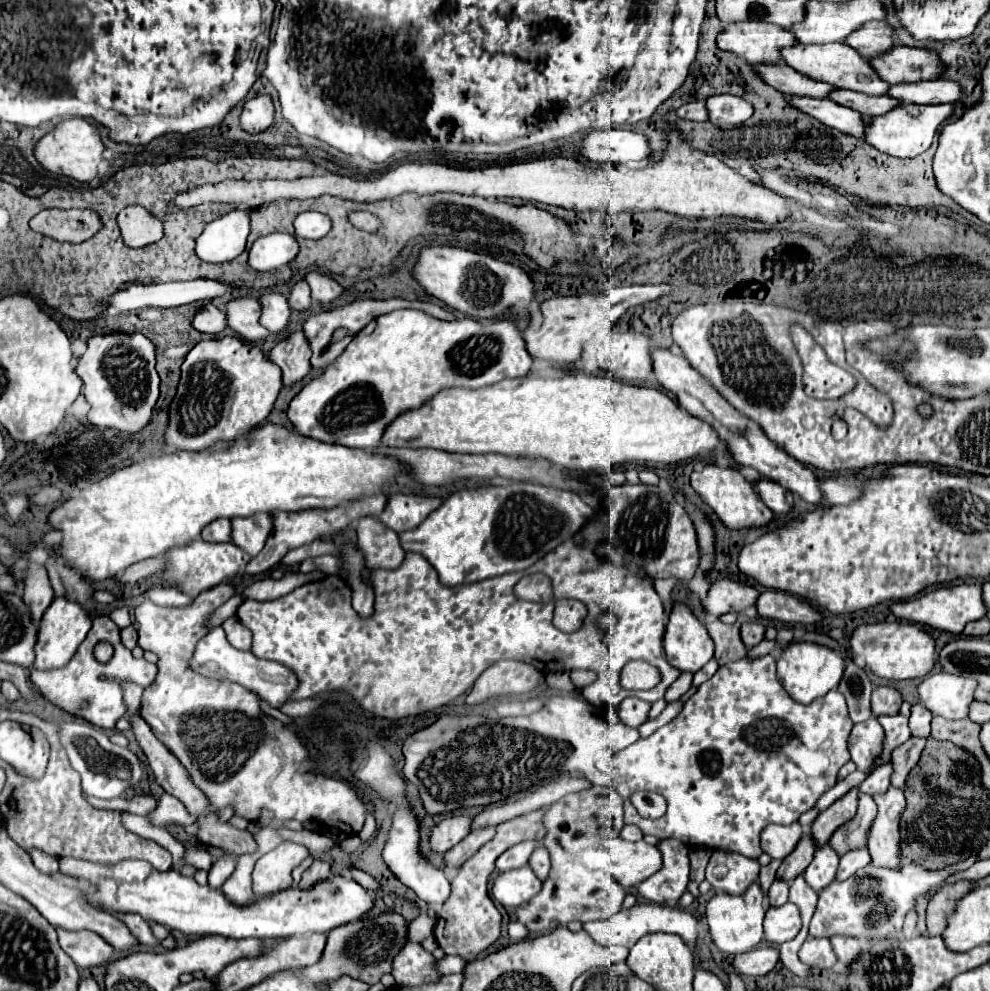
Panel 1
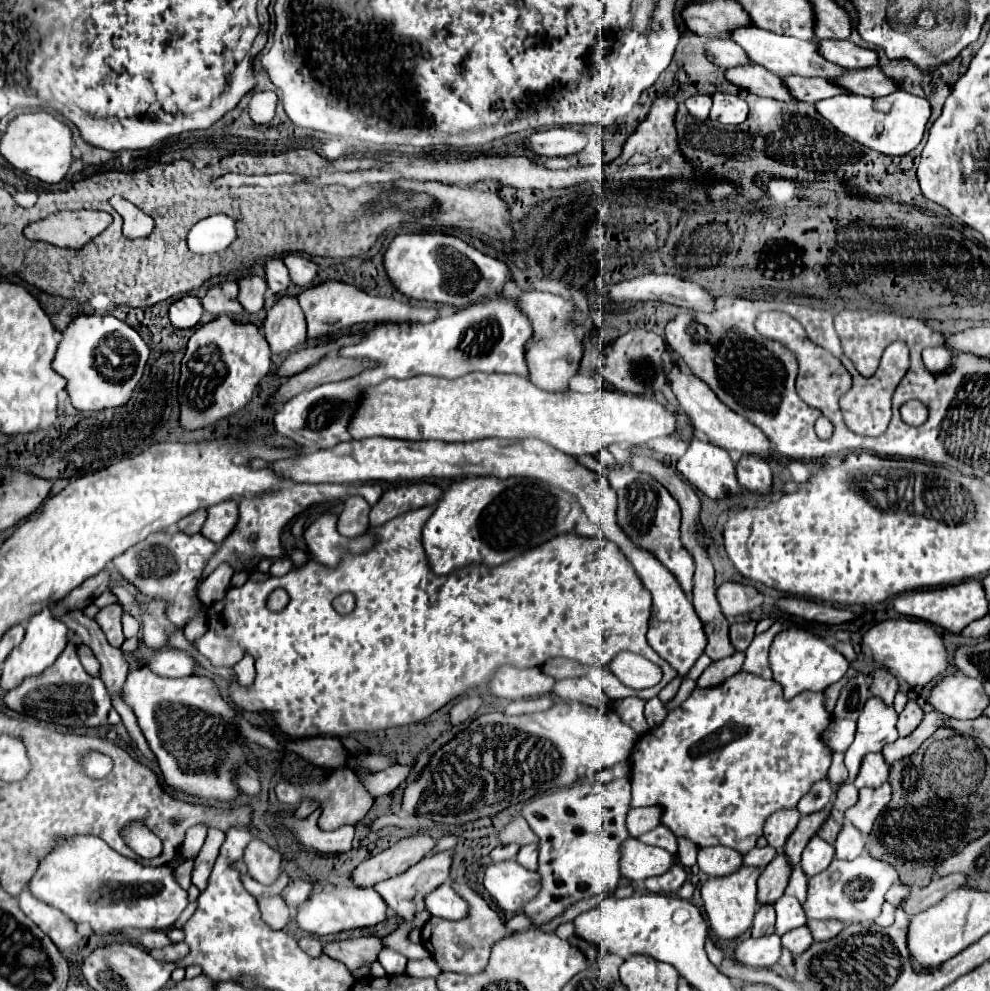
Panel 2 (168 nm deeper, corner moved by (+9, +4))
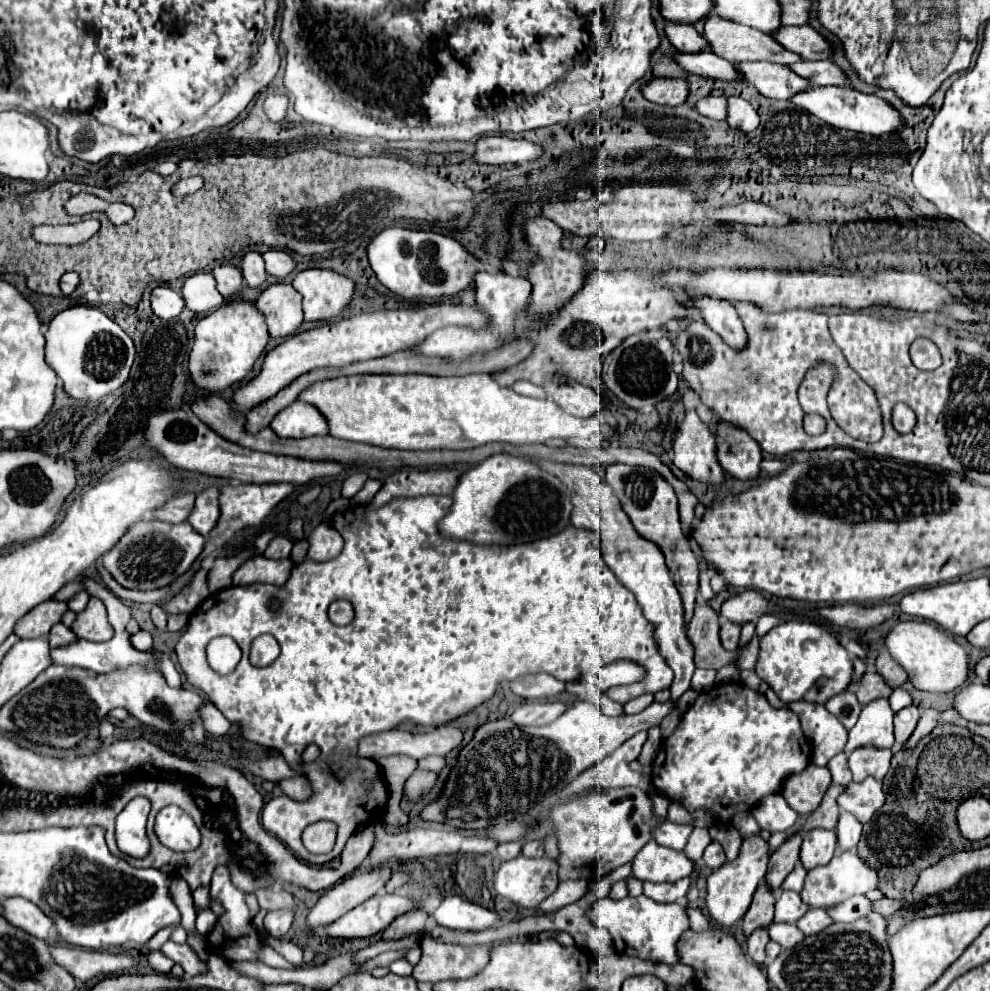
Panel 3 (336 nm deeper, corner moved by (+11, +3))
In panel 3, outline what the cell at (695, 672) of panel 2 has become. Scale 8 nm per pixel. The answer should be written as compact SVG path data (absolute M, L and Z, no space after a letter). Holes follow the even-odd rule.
M695 670L693 680L691 680L691 688L697 692L709 690L715 684L715 670Z

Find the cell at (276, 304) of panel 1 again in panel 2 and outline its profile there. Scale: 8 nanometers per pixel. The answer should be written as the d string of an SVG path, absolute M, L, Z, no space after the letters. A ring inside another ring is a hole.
M245 277L239 281L239 301L243 303L247 313L255 315L263 309L265 291L267 291L267 281L263 277Z

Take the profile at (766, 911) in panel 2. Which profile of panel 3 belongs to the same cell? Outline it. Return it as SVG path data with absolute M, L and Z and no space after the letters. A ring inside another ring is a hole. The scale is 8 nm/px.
M765 928L753 932L753 936L747 938L747 952L745 952L745 956L757 966L765 966L765 960L767 960L765 958L765 944L767 942L769 942L769 934L767 934Z

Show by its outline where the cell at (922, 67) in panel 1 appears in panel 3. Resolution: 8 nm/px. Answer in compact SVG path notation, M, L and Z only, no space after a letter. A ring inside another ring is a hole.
M779 26L771 32L773 40L777 40L787 50L799 54L805 60L827 60L831 58L829 42L817 34L811 26Z

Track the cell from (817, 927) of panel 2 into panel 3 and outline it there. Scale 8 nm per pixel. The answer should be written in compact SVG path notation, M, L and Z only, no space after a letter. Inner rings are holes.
M811 908L805 916L801 916L797 920L797 928L805 934L805 936L813 936L821 930L825 930L833 920L829 920L827 912L823 908Z

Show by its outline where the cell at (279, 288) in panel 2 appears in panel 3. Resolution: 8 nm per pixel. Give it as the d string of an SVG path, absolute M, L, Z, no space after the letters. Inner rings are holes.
M245 252L243 262L241 262L241 274L243 274L243 280L251 288L257 288L265 282L267 272L265 272L265 264L263 264L259 252Z

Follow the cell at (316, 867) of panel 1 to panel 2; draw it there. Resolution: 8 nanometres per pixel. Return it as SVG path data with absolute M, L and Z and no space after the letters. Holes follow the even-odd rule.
M295 877L289 881L289 885L281 891L281 897L287 901L289 907L299 907L299 903L303 903L313 891L313 883L301 877Z

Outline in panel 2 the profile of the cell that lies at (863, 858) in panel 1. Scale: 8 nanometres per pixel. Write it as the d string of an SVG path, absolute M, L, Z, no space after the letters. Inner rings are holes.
M845 823L835 841L835 859L851 861L859 857L863 849L865 849L865 837L855 827L851 827L851 823Z

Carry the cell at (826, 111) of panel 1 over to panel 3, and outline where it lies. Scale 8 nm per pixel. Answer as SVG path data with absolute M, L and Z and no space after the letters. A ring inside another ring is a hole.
M675 52L673 60L689 74L699 74L707 78L725 78L725 80L735 80L737 72L733 72L731 62L725 58L713 56L713 52Z

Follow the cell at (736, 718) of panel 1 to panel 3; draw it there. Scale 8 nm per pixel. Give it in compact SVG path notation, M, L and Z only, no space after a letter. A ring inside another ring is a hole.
M727 682L701 692L695 704L683 714L675 732L663 740L653 762L653 784L691 812L695 808L707 808L713 812L717 822L729 824L737 812L747 812L757 800L781 792L783 780L793 772L805 770L809 766L809 758L811 746L801 732L797 714L787 708L771 708L761 692L755 692L745 684Z

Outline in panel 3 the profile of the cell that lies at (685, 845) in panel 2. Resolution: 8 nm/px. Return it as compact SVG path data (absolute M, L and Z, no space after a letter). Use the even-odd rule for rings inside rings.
M673 802L669 804L669 812L667 812L667 818L677 822L677 824L693 824L691 820L691 814L687 812L687 808L681 804L681 802Z

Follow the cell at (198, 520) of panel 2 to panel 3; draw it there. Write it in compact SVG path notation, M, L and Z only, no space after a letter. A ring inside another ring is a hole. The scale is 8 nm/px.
M179 494L179 496L173 496L161 508L157 508L153 512L153 516L157 520L163 520L163 522L179 524L179 522L183 522L183 520L189 518L189 512L193 510L193 502L195 502L195 494Z

